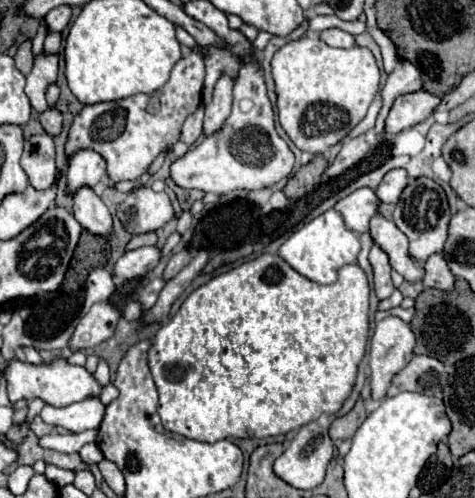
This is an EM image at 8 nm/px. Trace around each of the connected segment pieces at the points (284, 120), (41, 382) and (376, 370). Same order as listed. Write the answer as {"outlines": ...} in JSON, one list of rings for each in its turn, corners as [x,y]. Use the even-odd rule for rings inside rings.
{"outlines":[[[[302,37],[278,49],[272,59],[272,77],[276,83],[280,125],[298,149],[314,155],[324,153],[326,149],[342,141],[366,117],[368,105],[372,103],[380,87],[380,69],[374,55],[366,47],[356,45],[352,49],[334,49],[324,41],[312,37]]],[[[58,359],[52,365],[30,365],[22,361],[12,361],[4,373],[8,379],[8,395],[12,403],[20,399],[40,397],[50,405],[62,407],[76,401],[76,365],[70,365],[66,359]]],[[[386,317],[376,323],[370,343],[370,387],[372,399],[384,399],[392,377],[414,357],[414,335],[410,325],[398,317]]]]}

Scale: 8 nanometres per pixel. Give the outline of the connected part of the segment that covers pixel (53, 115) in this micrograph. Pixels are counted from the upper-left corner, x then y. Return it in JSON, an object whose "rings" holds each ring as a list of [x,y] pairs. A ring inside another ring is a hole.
{"rings":[[[48,109],[40,115],[40,123],[48,135],[56,135],[62,129],[62,115],[58,109]]]}

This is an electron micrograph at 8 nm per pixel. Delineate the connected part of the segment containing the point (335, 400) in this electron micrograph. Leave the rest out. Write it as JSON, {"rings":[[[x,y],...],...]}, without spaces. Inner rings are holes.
{"rings":[[[264,253],[252,261],[242,263],[240,267],[234,267],[232,271],[228,271],[224,275],[210,279],[206,285],[192,291],[188,295],[188,299],[182,303],[182,307],[178,309],[178,313],[166,325],[162,325],[158,329],[158,333],[152,341],[152,347],[148,351],[150,371],[154,377],[156,389],[160,393],[158,413],[160,413],[164,429],[178,433],[182,437],[188,437],[188,439],[206,441],[206,443],[216,443],[216,441],[228,439],[228,437],[258,437],[258,439],[262,439],[262,437],[286,435],[294,429],[300,429],[302,425],[316,421],[322,413],[328,413],[328,415],[338,413],[340,407],[344,405],[344,401],[348,399],[352,387],[354,387],[358,365],[360,365],[364,351],[366,351],[368,329],[370,329],[368,299],[370,299],[370,285],[368,285],[366,273],[362,271],[362,267],[358,263],[344,265],[340,269],[336,283],[320,285],[320,283],[314,283],[314,281],[302,277],[282,257]]]}

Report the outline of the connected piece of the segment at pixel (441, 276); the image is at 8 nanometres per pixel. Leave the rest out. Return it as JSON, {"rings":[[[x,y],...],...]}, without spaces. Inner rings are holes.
{"rings":[[[432,255],[428,261],[426,261],[426,275],[424,275],[424,285],[426,287],[436,287],[436,289],[442,289],[442,291],[452,291],[454,289],[454,281],[456,277],[452,275],[448,263],[444,261],[442,255]]]}

